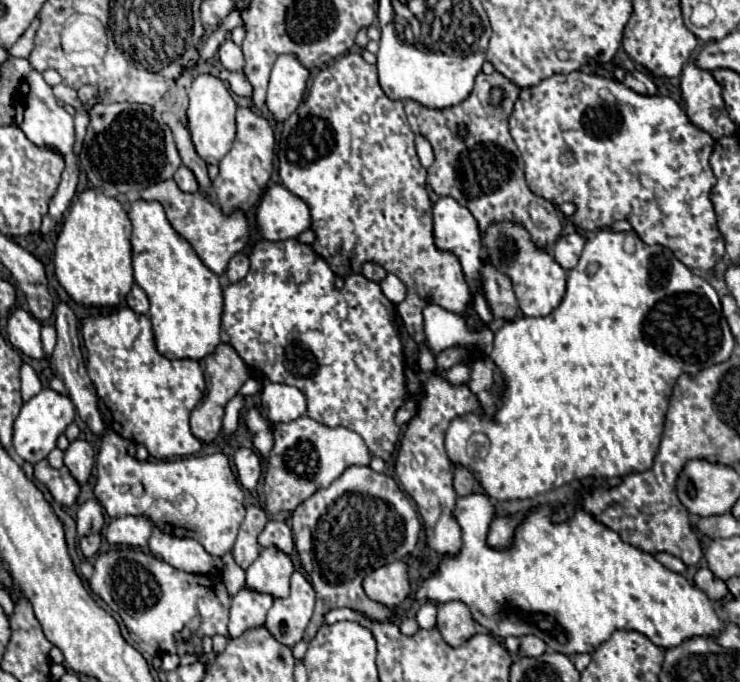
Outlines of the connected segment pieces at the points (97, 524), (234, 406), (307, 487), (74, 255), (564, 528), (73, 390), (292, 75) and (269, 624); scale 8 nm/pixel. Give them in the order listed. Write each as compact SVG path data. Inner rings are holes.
M88 500L78 508L76 514L76 526L78 526L78 536L88 536L96 534L104 526L104 510L98 500Z
M234 396L228 404L226 404L226 416L224 416L224 426L226 426L226 434L234 434L236 426L238 426L238 418L240 418L240 408L244 404L242 396Z
M308 416L298 422L274 424L274 448L270 452L270 464L266 466L264 494L270 514L280 510L292 512L302 500L310 498L318 488L326 488L352 464L370 464L370 450L366 442L348 428L330 428L310 420Z
M96 188L80 192L62 224L56 240L54 264L62 288L86 306L120 306L134 284L132 274L132 224L128 210L112 196Z
M470 494L458 498L454 516L462 526L462 550L456 558L442 558L436 576L428 578L418 590L418 598L436 602L464 602L474 620L490 630L490 634L506 636L538 636L552 652L566 656L590 654L606 642L616 630L634 630L650 638L656 646L668 650L680 646L684 640L704 636L718 638L724 632L724 620L716 614L712 600L682 574L664 568L652 554L640 552L632 544L624 544L620 536L596 522L584 510L576 510L574 518L564 524L552 524L548 506L532 510L524 524L518 526L514 546L510 550L492 550L486 546L490 522L502 510L494 508L484 494Z
M58 302L56 304L56 310L54 310L54 326L56 326L56 332L58 332L58 344L52 352L52 358L56 362L56 370L62 378L62 382L66 384L68 388L68 396L70 400L74 402L80 418L86 422L86 426L96 434L96 436L102 436L106 432L106 426L102 422L102 416L100 416L100 410L98 410L98 398L96 398L96 388L92 384L92 380L88 378L86 374L86 366L84 366L84 358L82 358L82 352L80 352L80 340L78 340L78 320L76 320L76 314L72 312L72 308L66 304L66 302Z
M280 56L274 62L268 94L266 94L266 106L276 122L284 122L290 118L290 114L296 112L298 104L304 98L308 80L308 70L294 60L294 56Z
M294 572L290 580L290 596L274 600L264 626L278 642L292 648L304 638L306 626L314 614L314 604L314 588L300 572Z

